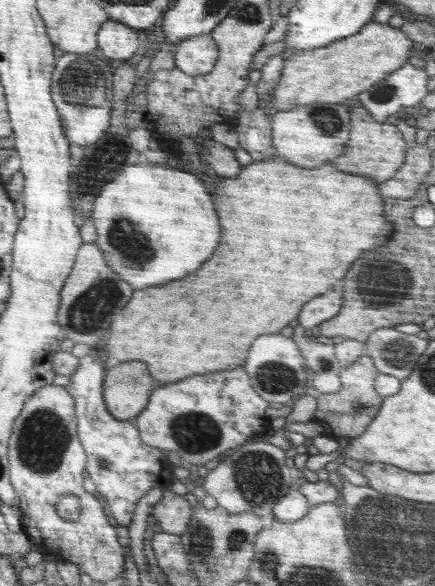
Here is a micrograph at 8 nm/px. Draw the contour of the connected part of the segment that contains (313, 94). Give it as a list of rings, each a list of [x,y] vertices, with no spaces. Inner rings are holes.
[[[370,21],[367,27],[357,34],[345,39],[339,39],[335,43],[329,43],[327,47],[319,47],[309,51],[297,51],[284,63],[283,75],[280,84],[276,88],[276,94],[269,102],[275,113],[287,112],[301,105],[312,103],[337,104],[337,102],[352,102],[361,92],[368,91],[381,80],[385,80],[393,71],[399,70],[415,52],[417,43],[401,28],[391,27],[388,23]]]

